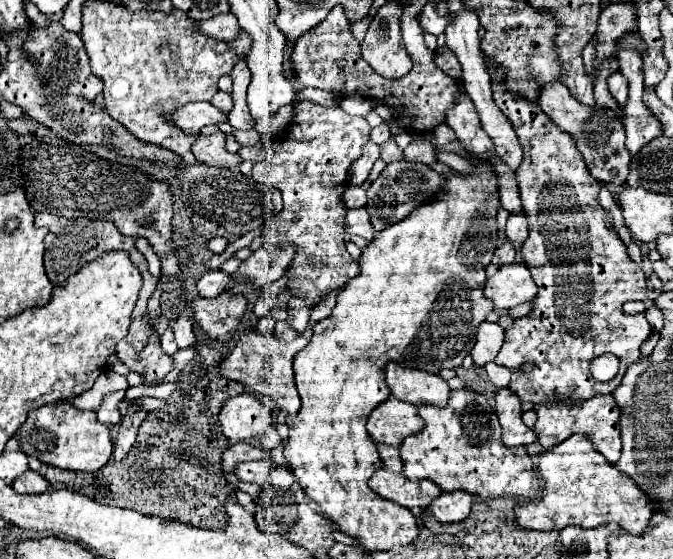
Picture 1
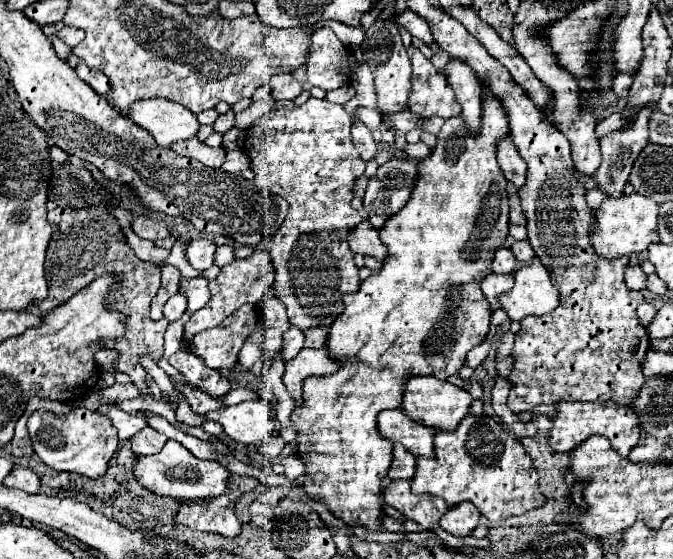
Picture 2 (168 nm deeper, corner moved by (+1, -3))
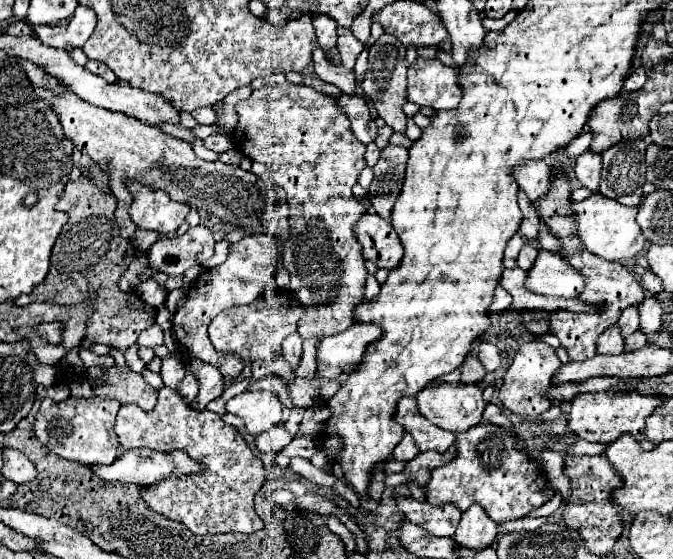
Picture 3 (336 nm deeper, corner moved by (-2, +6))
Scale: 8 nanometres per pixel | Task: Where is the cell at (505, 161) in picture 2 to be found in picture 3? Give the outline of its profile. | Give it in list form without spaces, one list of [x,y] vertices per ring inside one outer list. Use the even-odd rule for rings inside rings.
[[[555,153],[551,155],[549,161],[545,159],[535,159],[531,163],[517,163],[515,165],[515,181],[519,183],[519,187],[527,193],[527,197],[535,203],[541,195],[545,195],[545,191],[549,189],[549,171],[551,165],[555,163]]]

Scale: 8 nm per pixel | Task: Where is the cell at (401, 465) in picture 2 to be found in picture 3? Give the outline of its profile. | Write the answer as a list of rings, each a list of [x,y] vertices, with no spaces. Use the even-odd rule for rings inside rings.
[[[403,435],[403,441],[395,447],[395,451],[393,451],[393,459],[395,461],[403,461],[403,463],[409,463],[411,459],[415,459],[419,455],[419,449],[415,447],[415,443],[413,443],[413,439],[411,439],[411,435]]]

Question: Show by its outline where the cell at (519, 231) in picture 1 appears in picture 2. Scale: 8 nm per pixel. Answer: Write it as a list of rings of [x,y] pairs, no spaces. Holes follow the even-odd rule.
[[[514,242],[512,252],[520,262],[530,262],[534,258],[534,250],[532,250],[532,246],[528,242]]]

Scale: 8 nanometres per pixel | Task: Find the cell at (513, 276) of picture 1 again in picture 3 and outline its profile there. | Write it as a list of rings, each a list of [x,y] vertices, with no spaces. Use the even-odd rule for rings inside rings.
[[[541,251],[537,255],[535,265],[525,279],[527,291],[549,297],[577,297],[583,291],[583,285],[583,277],[551,251]]]

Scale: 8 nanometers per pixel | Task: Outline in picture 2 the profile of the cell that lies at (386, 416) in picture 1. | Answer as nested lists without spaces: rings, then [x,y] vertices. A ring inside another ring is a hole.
[[[384,410],[378,414],[378,430],[384,438],[404,444],[414,456],[434,456],[434,432],[414,420],[408,420],[402,410]]]

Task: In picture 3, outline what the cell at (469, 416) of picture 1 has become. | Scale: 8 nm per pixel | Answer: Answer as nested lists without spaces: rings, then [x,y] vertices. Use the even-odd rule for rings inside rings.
[[[479,423],[471,431],[463,431],[455,439],[455,457],[431,471],[425,487],[427,501],[433,505],[453,503],[465,511],[471,503],[479,503],[495,523],[505,523],[527,515],[531,509],[549,501],[555,491],[545,481],[541,465],[537,465],[525,449],[515,447],[517,437],[493,423]]]

